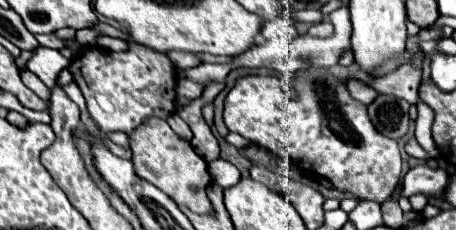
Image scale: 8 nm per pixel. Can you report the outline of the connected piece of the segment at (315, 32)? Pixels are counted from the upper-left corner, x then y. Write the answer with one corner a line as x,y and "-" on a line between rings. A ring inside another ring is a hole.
328,20
318,22
318,24
312,24
310,30
308,30
310,36
318,36
318,38
326,38
326,36
330,36
330,32
334,32
334,30
330,28
330,22

